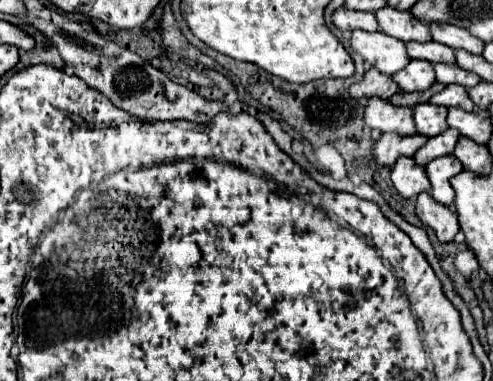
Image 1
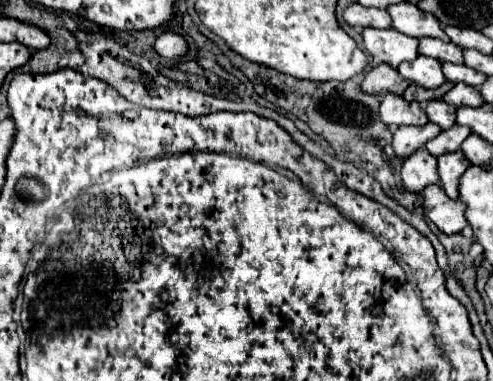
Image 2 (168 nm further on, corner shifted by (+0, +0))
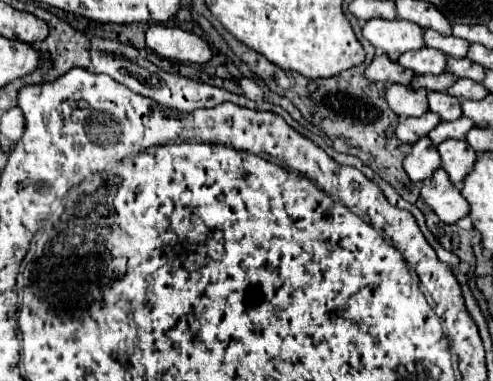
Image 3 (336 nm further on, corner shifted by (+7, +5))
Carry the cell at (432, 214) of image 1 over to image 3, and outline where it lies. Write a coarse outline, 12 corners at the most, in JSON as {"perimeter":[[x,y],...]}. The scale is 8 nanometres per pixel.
{"perimeter":[[444,169],[422,183],[426,205],[444,223],[470,211]]}

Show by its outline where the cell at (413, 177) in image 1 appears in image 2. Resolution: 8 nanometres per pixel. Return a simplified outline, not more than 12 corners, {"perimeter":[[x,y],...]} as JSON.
{"perimeter":[[425,148],[403,160],[405,190],[437,184],[435,158]]}

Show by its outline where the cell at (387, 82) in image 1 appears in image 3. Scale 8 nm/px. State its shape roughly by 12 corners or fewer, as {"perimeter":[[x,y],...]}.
{"perimeter":[[388,55],[366,69],[368,79],[410,85],[414,73]]}

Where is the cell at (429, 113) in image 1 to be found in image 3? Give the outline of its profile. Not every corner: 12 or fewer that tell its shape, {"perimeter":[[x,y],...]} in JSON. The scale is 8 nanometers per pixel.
{"perimeter":[[428,93],[430,111],[442,121],[462,117],[460,99],[448,93]]}

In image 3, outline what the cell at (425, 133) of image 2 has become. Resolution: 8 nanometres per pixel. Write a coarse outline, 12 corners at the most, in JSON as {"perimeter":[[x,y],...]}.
{"perimeter":[[432,111],[404,119],[396,135],[402,143],[416,143],[440,123]]}

